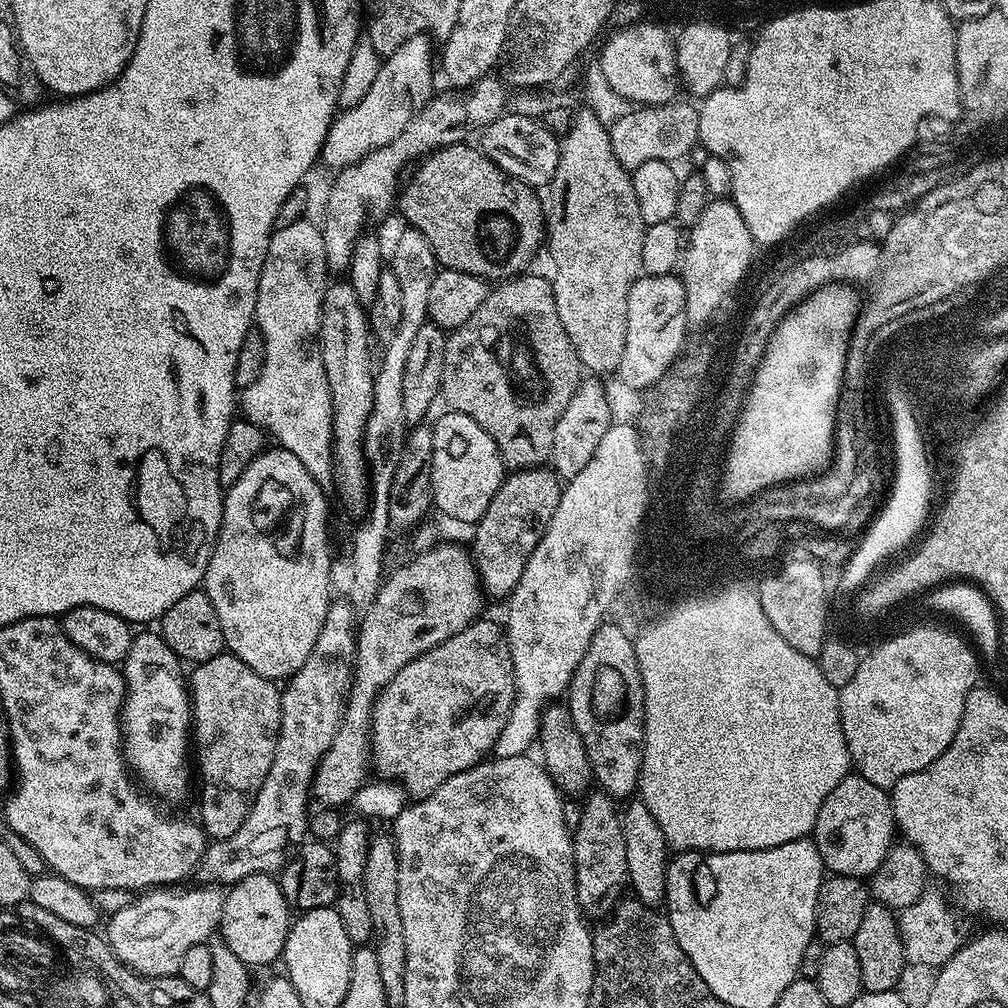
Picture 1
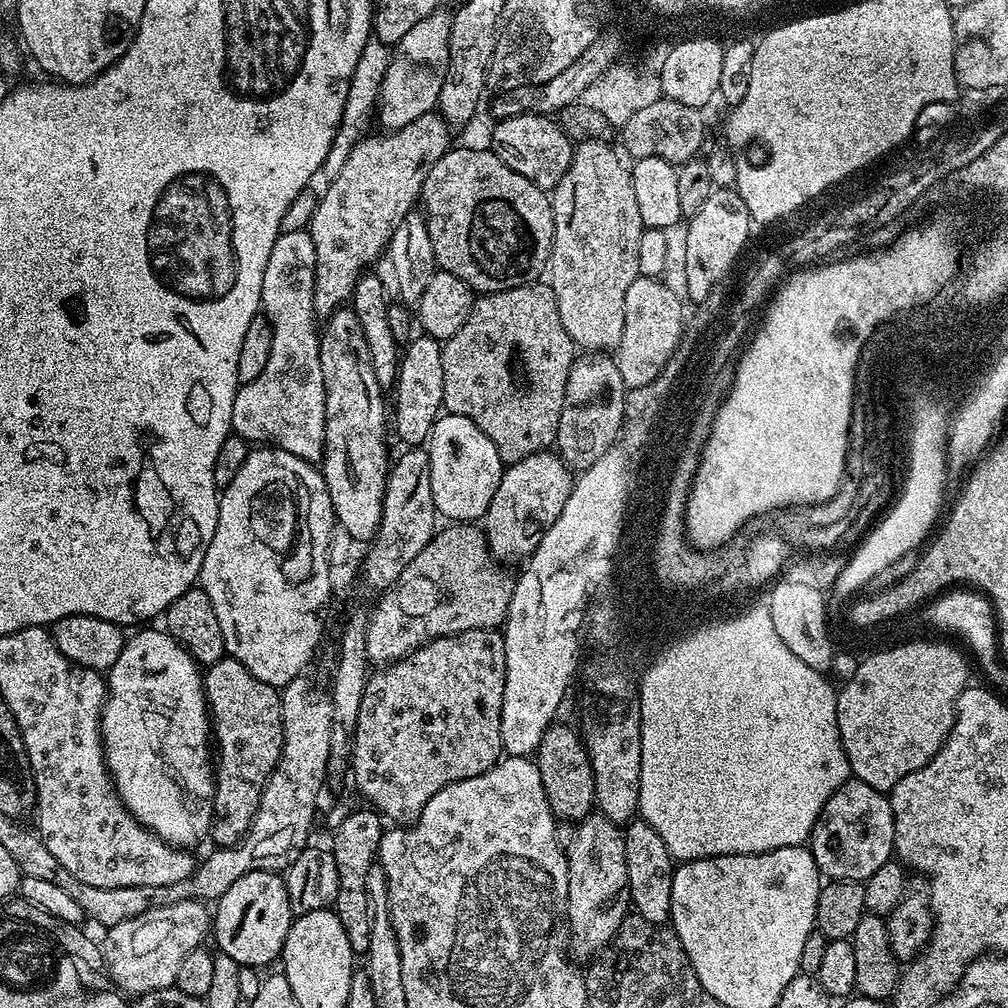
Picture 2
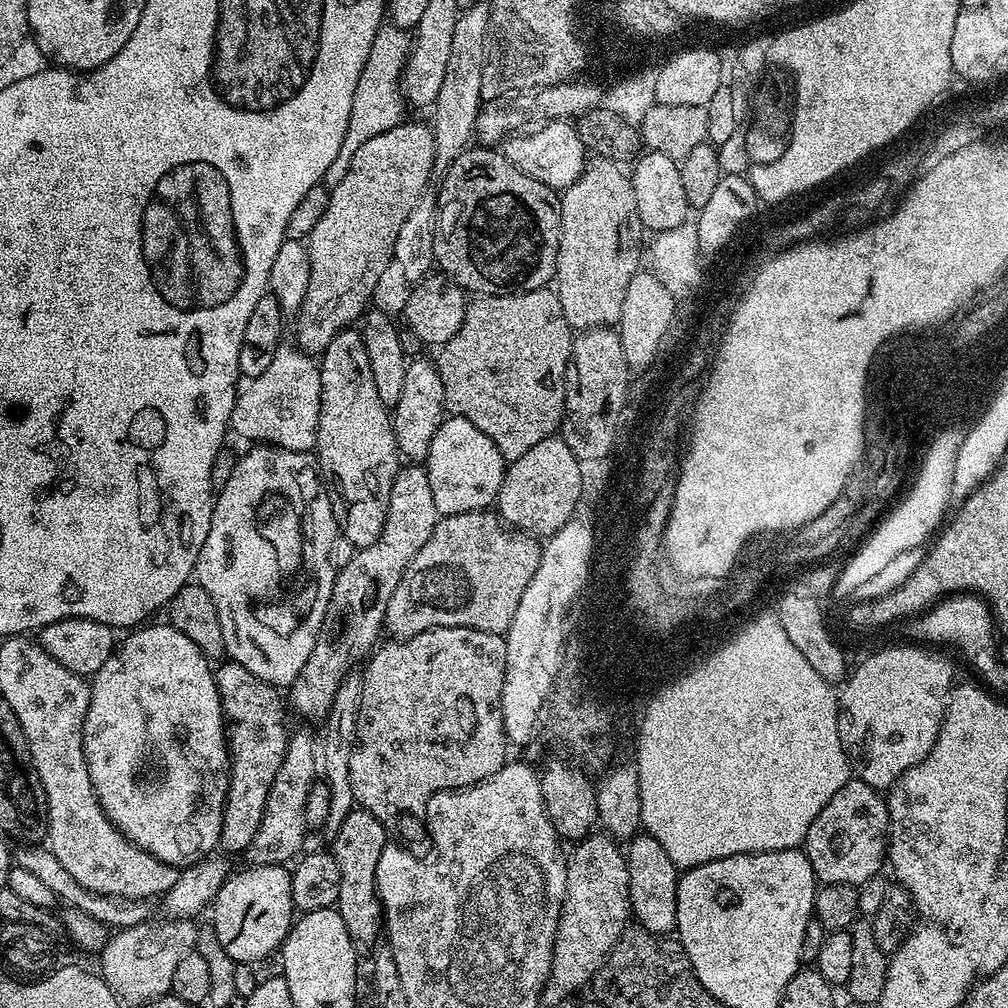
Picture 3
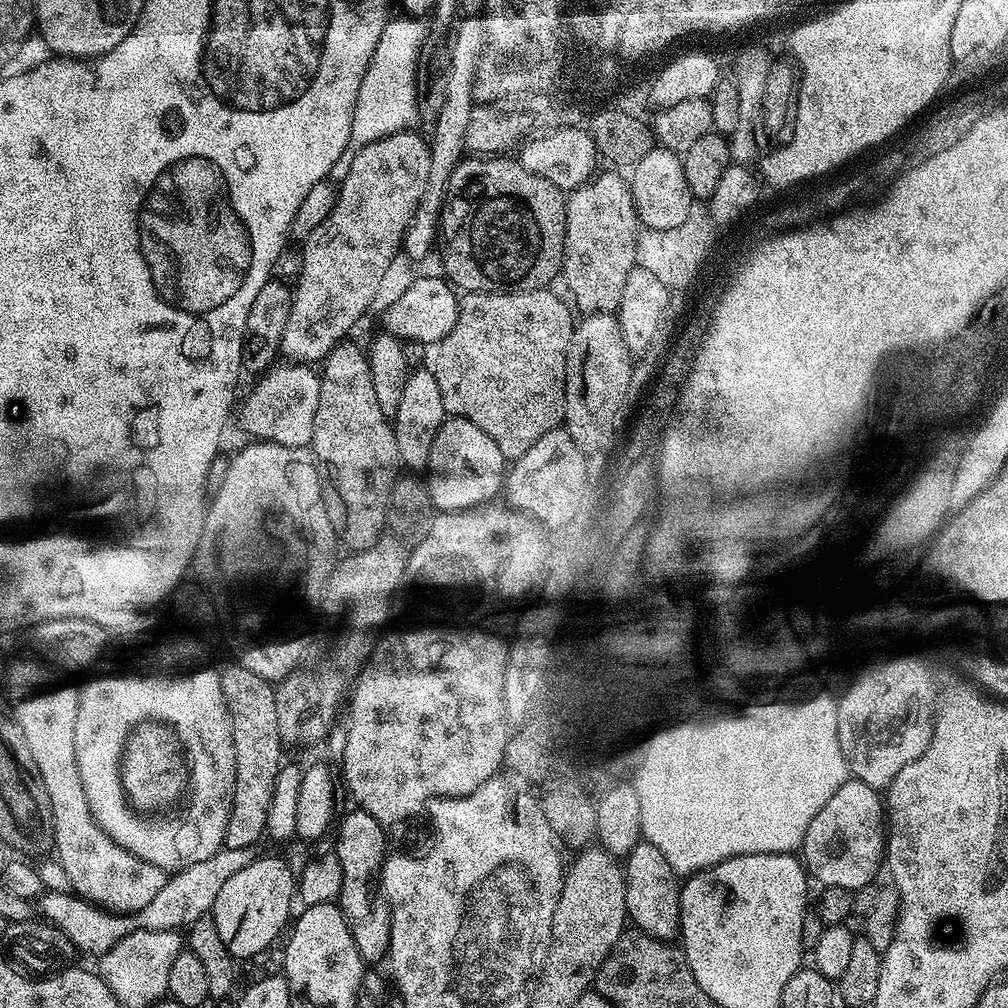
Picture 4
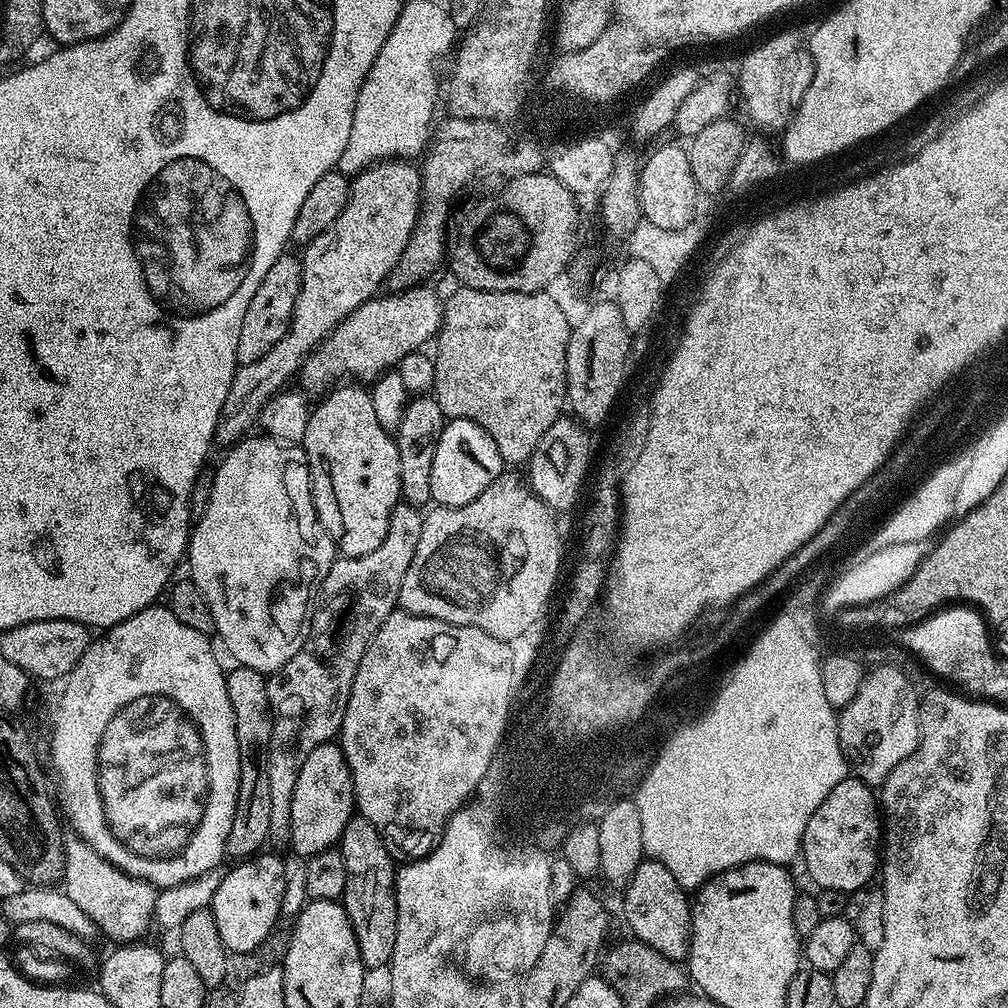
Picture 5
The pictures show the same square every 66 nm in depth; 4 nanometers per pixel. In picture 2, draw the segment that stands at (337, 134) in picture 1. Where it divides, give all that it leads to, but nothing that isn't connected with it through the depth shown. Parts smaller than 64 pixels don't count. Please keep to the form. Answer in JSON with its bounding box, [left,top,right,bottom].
[375,6,452,129]

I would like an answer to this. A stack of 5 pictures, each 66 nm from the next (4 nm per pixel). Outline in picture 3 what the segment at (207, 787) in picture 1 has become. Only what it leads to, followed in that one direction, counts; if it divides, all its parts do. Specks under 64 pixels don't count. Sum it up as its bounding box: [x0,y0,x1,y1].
[214,662,290,854]

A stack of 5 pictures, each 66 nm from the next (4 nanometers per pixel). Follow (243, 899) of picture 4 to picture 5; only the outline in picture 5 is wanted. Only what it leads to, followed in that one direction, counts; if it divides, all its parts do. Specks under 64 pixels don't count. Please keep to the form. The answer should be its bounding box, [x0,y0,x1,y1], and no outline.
[211,855,286,953]

